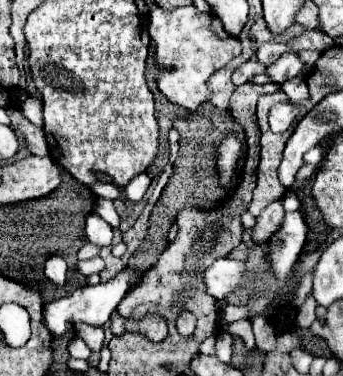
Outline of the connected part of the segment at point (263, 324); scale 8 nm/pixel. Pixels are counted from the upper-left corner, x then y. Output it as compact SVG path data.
M256 317L252 323L252 329L258 349L265 353L276 349L274 329L265 317Z

